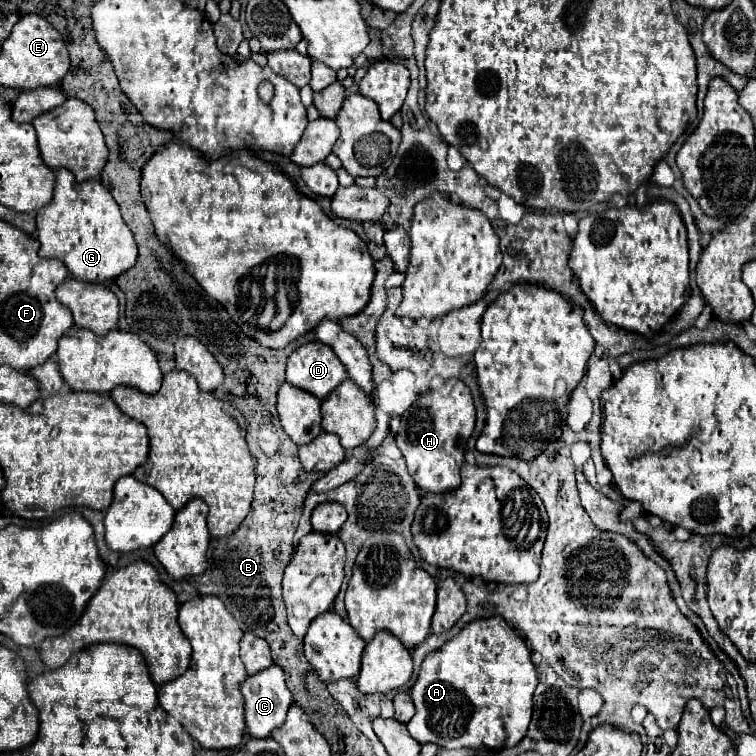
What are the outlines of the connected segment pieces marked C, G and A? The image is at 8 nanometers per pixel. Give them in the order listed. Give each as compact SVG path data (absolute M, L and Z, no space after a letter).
M272 664L270 668L246 678L244 684L240 686L240 692L244 696L244 718L246 718L246 728L250 736L268 738L274 728L282 726L286 712L292 704L292 692L288 690L286 674L278 664Z
M58 168L54 196L50 204L36 214L36 222L40 256L62 260L76 280L104 282L130 270L136 262L138 248L134 234L122 220L112 194L100 184L100 180L86 180L80 184L68 168Z
M502 616L478 618L466 624L460 634L448 640L442 648L424 658L418 680L410 690L416 714L406 726L418 742L434 742L440 748L480 748L482 744L490 748L512 748L526 736L536 686L536 666L530 660L526 642L516 630L508 626Z

